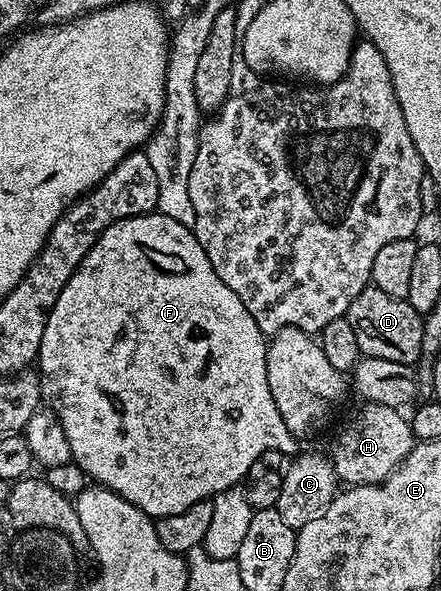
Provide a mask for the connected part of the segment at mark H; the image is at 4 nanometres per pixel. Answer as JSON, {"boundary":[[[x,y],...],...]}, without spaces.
{"boundary":[[[369,403],[363,407],[337,434],[330,451],[336,479],[344,486],[380,484],[404,461],[406,454],[410,454],[414,443],[409,417],[401,409]]]}

